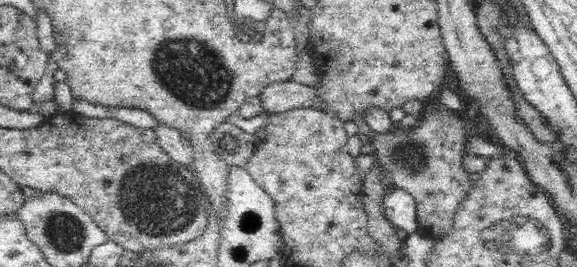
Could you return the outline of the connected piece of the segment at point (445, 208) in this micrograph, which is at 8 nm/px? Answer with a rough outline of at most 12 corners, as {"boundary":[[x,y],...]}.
{"boundary":[[439,95],[415,127],[365,137],[414,196],[418,234],[450,234],[474,186],[463,112]]}

